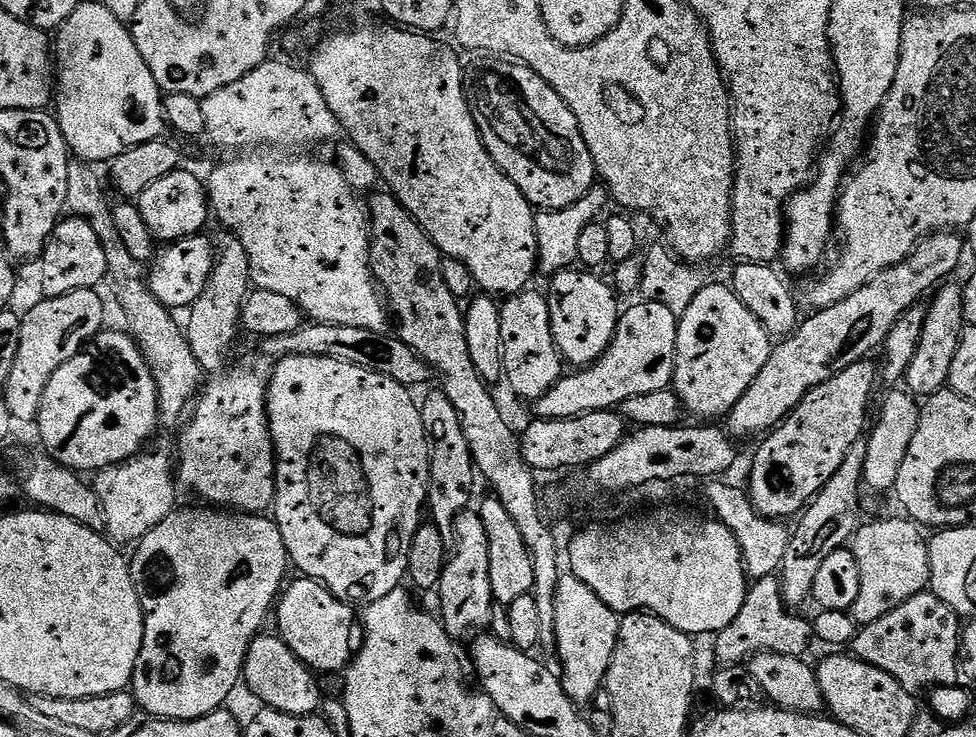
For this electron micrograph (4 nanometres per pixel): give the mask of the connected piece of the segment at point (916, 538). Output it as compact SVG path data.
M902 518L861 523L850 541L854 558L858 558L858 570L862 573L862 587L858 589L858 599L850 613L857 625L878 622L878 618L931 585L927 539L911 519Z

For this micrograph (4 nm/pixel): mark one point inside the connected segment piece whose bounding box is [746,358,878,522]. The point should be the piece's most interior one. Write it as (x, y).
(795, 459)

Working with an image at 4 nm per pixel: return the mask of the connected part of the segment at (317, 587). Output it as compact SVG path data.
M296 578L292 585L289 583L283 589L282 595L278 600L278 607L274 612L274 620L280 623L278 635L281 640L285 640L290 646L290 650L294 650L296 657L302 661L306 667L312 669L313 673L320 672L336 672L343 673L344 669L352 663L354 650L359 649L362 632L358 627L358 612L355 612L351 603L339 600L332 595L323 584L316 580L307 578Z

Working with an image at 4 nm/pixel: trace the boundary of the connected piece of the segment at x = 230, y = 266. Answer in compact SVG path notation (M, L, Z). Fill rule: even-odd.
M228 234L225 237L225 240L218 244L216 264L212 268L206 290L187 313L188 324L186 320L190 350L194 350L194 358L198 358L198 362L208 374L225 371L224 363L231 358L236 339L242 336L240 311L250 291L250 269L246 250L235 236Z

